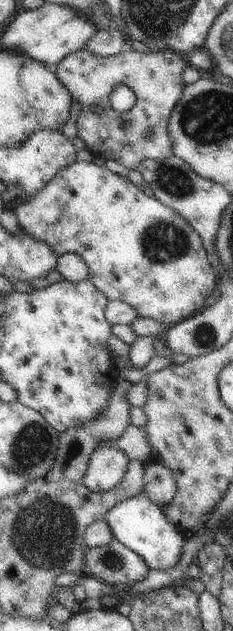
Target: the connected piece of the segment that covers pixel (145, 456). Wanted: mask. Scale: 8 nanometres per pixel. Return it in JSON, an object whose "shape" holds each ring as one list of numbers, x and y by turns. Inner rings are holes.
{"shape":[[129,424,125,433,113,443,101,443,99,446,115,446,117,449,123,450,131,460,139,460,144,464,153,461,156,451,152,450,152,445,148,442,147,432,145,428,140,428]]}

